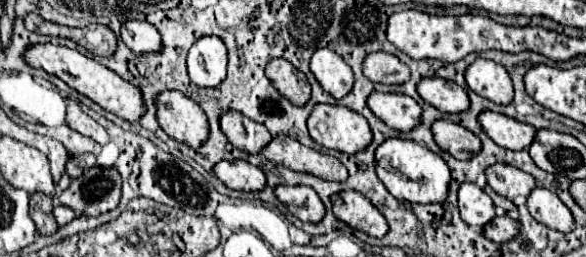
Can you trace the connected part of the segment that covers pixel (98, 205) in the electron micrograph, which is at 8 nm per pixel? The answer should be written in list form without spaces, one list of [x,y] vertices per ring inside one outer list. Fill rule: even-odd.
[[[91,167],[63,191],[61,203],[77,215],[99,215],[115,209],[121,199],[121,173],[111,167]]]

